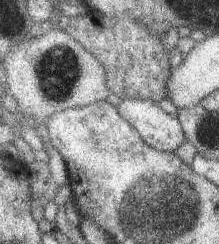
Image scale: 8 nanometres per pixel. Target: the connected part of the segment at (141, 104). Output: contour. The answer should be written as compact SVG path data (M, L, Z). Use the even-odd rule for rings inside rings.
M122 99L117 110L153 148L173 152L187 141L177 115L168 114L151 99Z

